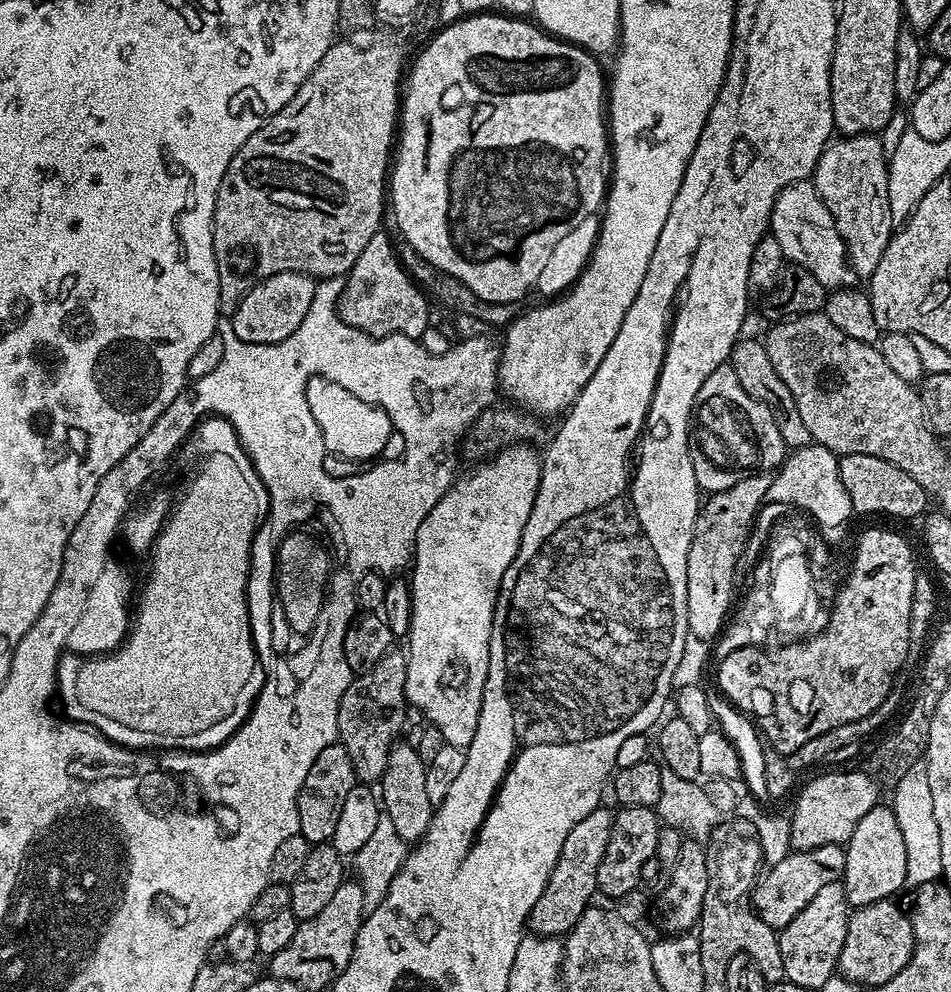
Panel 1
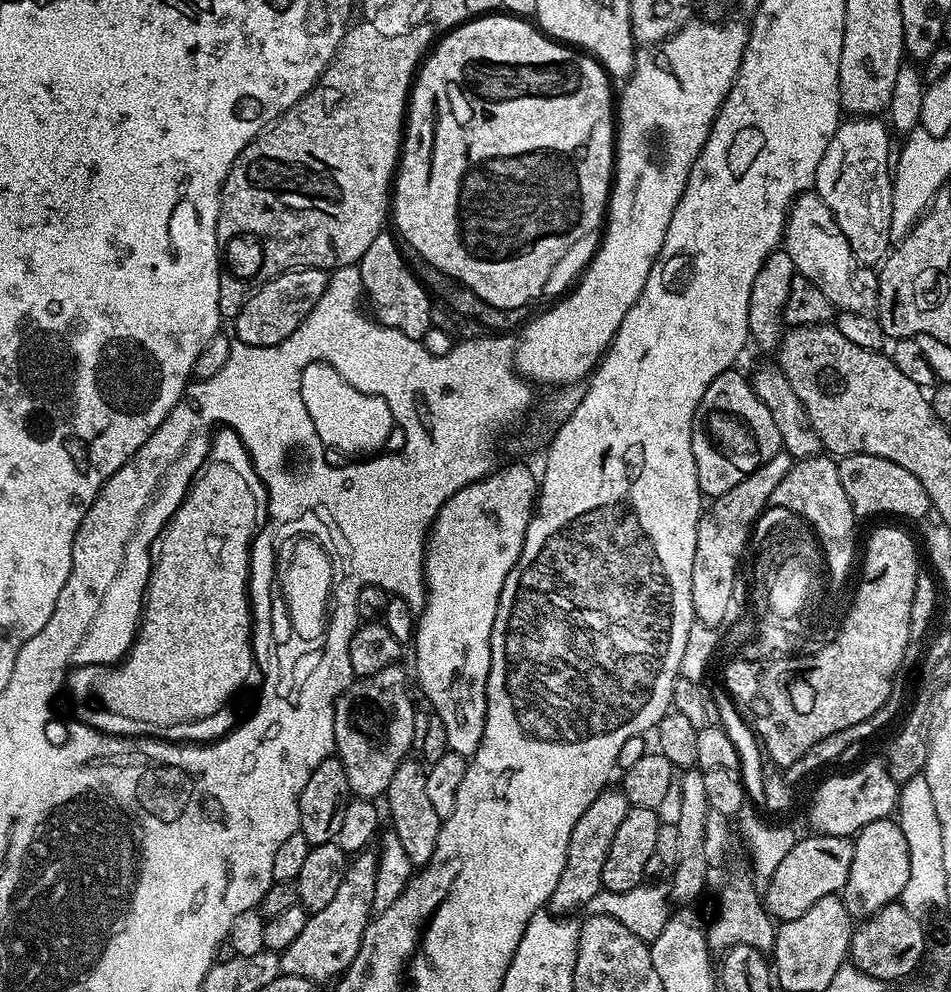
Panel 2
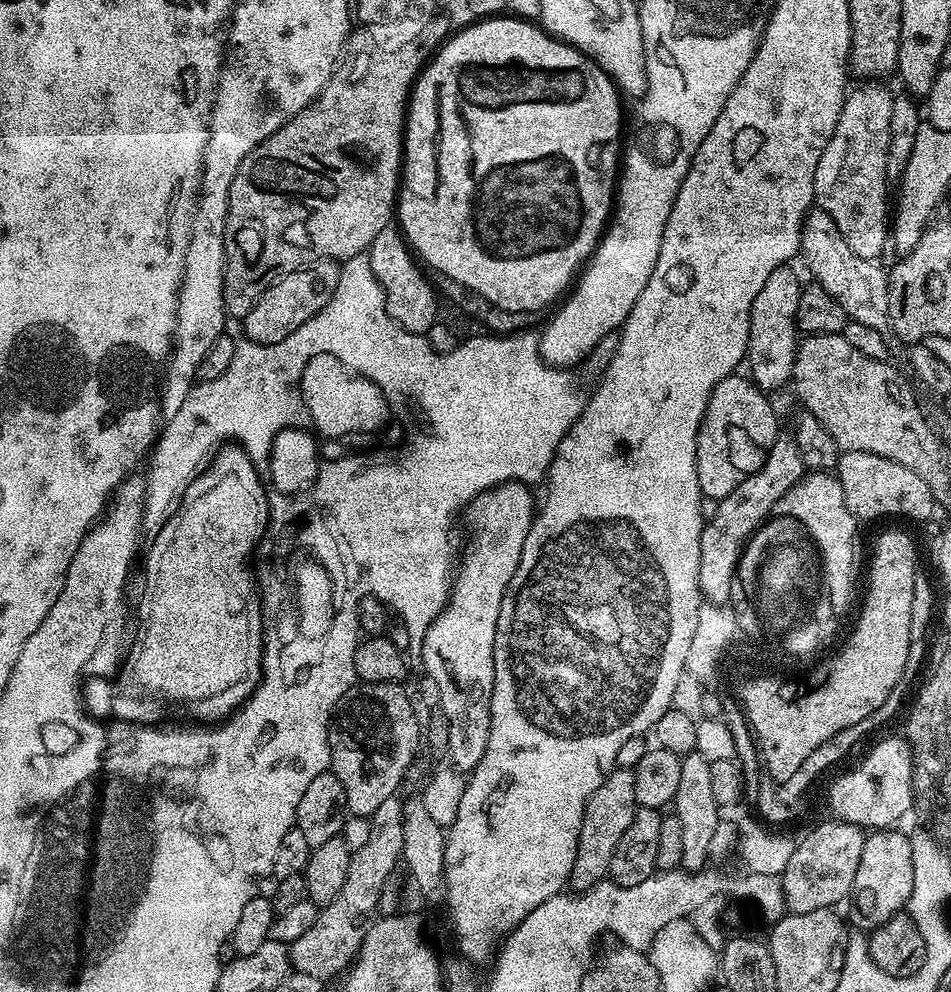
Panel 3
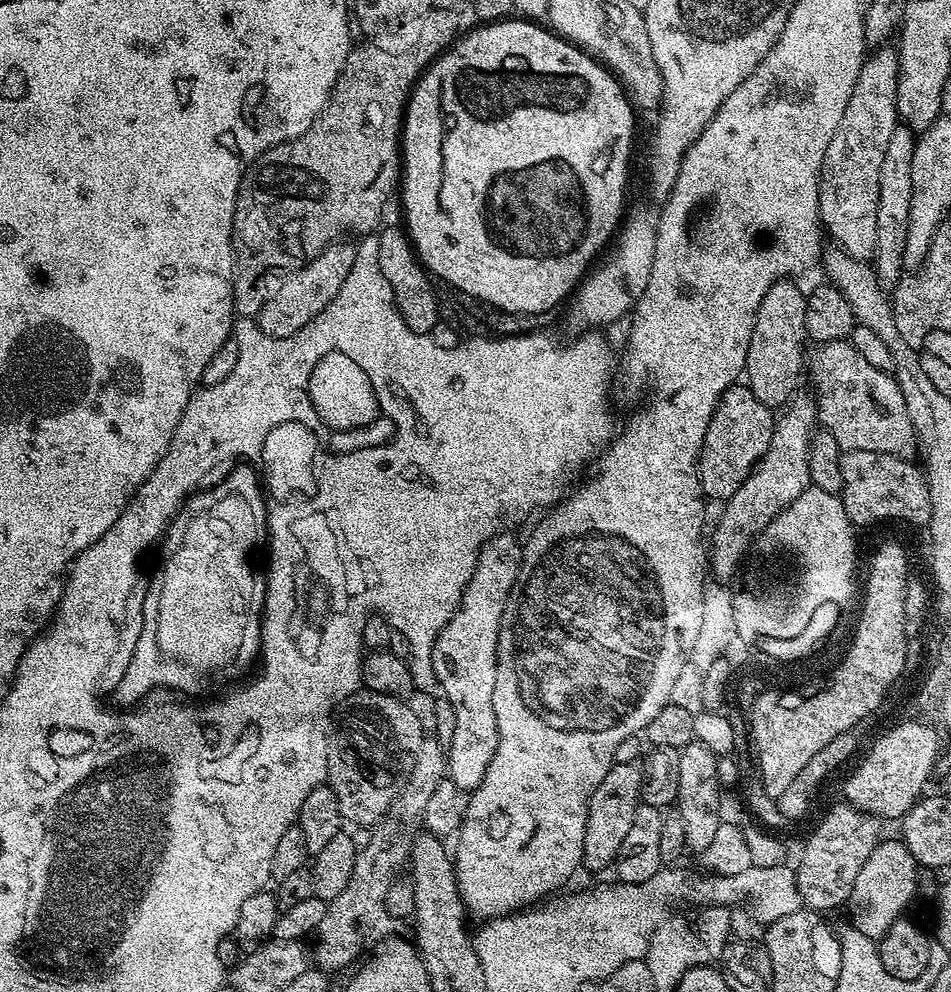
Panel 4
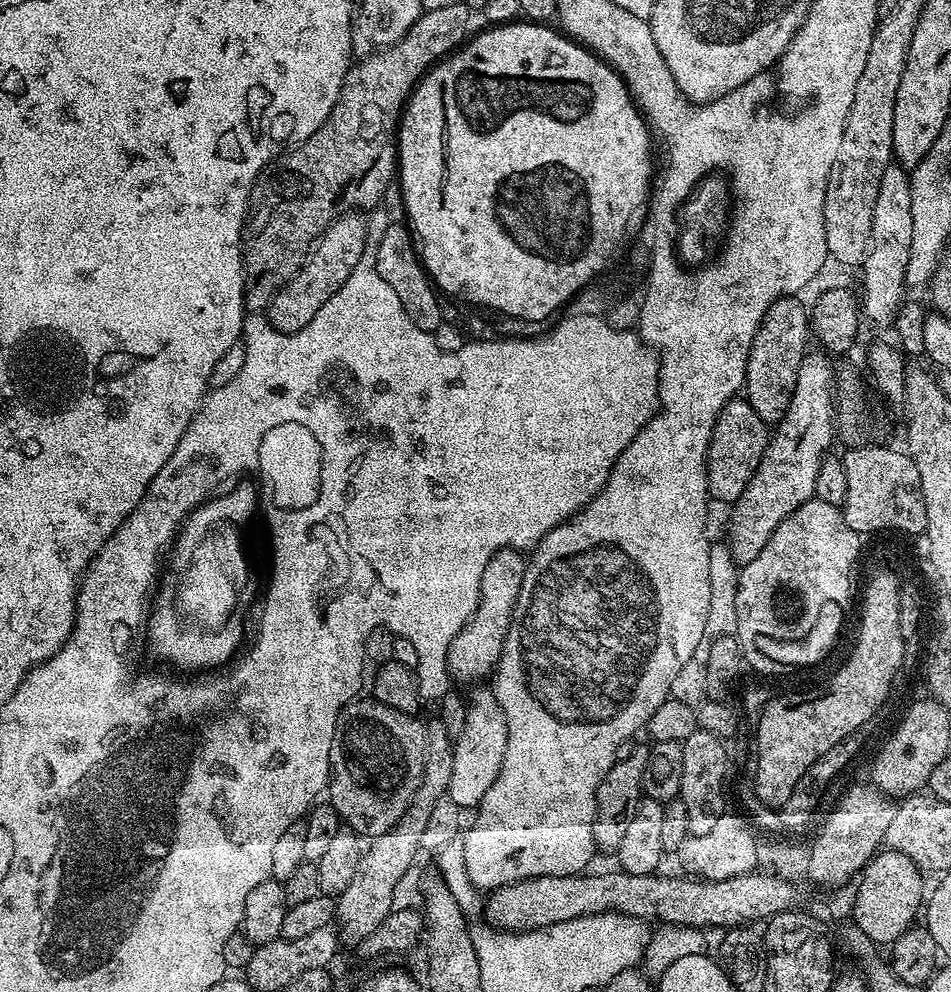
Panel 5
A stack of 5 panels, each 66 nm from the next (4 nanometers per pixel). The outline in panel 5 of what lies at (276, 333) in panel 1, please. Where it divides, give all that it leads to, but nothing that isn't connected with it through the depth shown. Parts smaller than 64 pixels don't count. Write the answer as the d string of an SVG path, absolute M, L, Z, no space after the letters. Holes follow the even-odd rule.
M349 210L333 220L304 262L300 273L280 289L280 293L268 303L266 315L279 332L303 332L308 323L326 306L329 298L354 274L354 266L364 253L364 242L368 234L368 220L359 211Z

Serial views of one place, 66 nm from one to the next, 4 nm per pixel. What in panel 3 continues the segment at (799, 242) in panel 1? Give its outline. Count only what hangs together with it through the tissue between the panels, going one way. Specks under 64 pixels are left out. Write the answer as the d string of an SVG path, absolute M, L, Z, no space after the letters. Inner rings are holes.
M813 207L804 218L804 228L800 231L799 255L804 256L804 264L813 281L830 294L830 298L848 315L849 321L857 320L862 326L870 326L870 330L885 333L889 355L900 359L905 355L906 345L899 336L889 331L888 318L888 272L879 268L876 260L858 258L850 246L846 246L846 238L842 238L842 230L834 226L834 218L822 209Z

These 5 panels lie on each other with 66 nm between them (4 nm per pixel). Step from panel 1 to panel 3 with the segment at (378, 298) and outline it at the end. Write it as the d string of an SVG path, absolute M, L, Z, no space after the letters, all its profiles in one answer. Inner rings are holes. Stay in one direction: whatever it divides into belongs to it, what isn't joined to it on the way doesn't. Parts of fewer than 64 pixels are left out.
M396 226L383 228L378 233L378 238L374 238L367 253L370 258L370 270L374 270L374 278L378 278L382 286L386 310L392 321L400 328L413 332L415 336L424 336L438 320L436 292L432 289L431 282L420 273L421 265L408 241L404 239L401 229Z

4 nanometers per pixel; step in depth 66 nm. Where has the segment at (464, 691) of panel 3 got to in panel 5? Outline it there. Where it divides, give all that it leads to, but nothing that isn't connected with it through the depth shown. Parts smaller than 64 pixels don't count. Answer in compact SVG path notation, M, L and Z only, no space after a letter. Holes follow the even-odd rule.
M504 548L501 552L496 552L494 558L490 558L486 574L482 574L480 605L448 648L448 670L453 681L480 680L487 672L489 675L493 671L506 642L514 602L518 602L518 590L522 586L525 563L525 557L514 548ZM491 691L474 693L467 706L466 724L462 734L454 740L454 770L446 793L447 799L453 800L461 810L475 809L482 802L486 790L490 790L502 766L508 737L502 706L498 706Z

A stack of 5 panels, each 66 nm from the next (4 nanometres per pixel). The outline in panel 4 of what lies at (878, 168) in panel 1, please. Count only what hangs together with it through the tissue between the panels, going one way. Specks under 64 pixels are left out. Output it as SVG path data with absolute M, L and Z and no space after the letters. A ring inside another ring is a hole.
M888 46L865 59L862 70L858 74L858 82L850 94L850 102L846 102L846 114L842 114L842 122L838 122L838 130L834 130L834 138L830 138L830 146L826 150L826 158L820 167L820 223L823 231L837 240L839 247L855 260L865 262L873 259L878 238L878 166L882 166L882 157L886 154L886 145L890 143L890 134L894 134L898 123L896 115L896 95L898 94L899 55Z

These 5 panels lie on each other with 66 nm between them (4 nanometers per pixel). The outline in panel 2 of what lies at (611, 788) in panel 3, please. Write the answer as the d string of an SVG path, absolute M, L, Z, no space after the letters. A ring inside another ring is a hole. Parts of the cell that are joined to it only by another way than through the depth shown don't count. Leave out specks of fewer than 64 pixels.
M609 786L586 806L582 818L574 825L574 834L570 834L570 846L566 850L566 866L562 870L562 878L558 878L558 886L554 886L554 894L550 908L556 914L572 914L575 908L583 909L602 891L602 866L606 866L606 854L610 854L610 842L614 842L614 834L618 834L618 826L622 826L622 818L626 818L629 810L626 794L619 787Z

